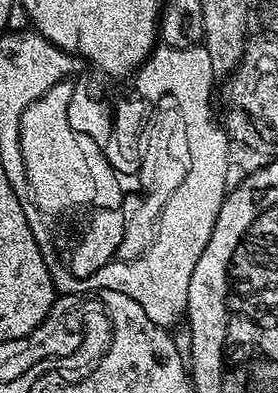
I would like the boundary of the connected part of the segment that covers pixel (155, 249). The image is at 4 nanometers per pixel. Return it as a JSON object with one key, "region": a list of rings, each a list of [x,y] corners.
{"region":[[[202,44],[189,48],[173,48],[156,45],[146,62],[135,71],[133,81],[138,97],[144,100],[155,98],[172,98],[174,109],[183,118],[185,132],[189,142],[189,172],[185,180],[169,196],[165,208],[159,214],[155,228],[155,239],[140,258],[131,262],[110,262],[88,278],[77,278],[62,283],[63,294],[87,294],[112,290],[129,296],[141,304],[141,312],[153,320],[153,324],[164,328],[176,325],[187,313],[189,300],[189,280],[193,280],[193,268],[213,236],[213,224],[217,224],[217,212],[227,197],[225,170],[229,153],[227,131],[213,118],[211,112],[211,89],[217,85],[213,72],[213,60]]]}

